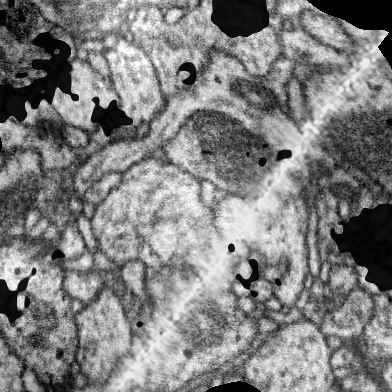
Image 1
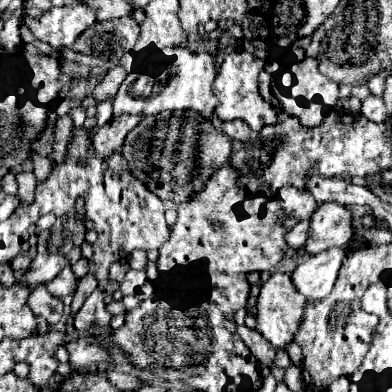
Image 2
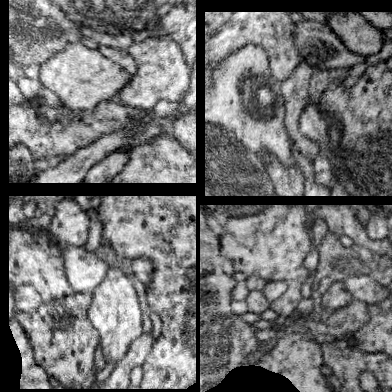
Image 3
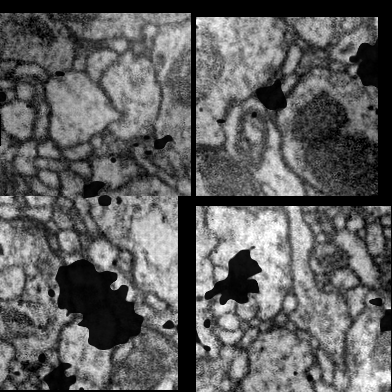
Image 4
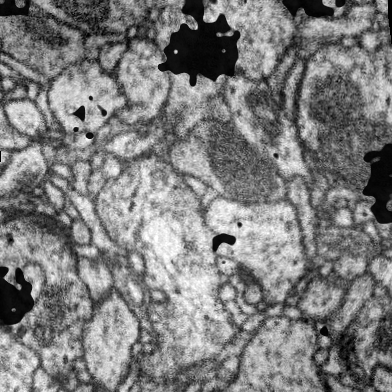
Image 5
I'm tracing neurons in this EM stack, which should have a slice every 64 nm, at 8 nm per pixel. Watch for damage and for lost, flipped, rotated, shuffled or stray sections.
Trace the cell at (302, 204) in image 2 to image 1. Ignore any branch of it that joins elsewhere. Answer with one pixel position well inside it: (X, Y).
(96, 194)

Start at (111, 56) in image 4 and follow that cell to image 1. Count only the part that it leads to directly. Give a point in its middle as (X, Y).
(97, 61)

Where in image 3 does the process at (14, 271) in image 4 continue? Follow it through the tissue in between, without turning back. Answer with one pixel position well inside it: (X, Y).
(28, 299)

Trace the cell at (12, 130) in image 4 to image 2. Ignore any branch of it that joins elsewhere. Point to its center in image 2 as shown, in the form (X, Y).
(373, 109)

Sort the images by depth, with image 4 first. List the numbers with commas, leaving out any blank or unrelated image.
4, 5, 1, 3, 2

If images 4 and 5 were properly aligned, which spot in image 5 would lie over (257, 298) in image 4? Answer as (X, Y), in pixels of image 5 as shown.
(260, 286)

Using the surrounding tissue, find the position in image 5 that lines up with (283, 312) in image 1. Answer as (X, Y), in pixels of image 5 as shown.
(275, 312)

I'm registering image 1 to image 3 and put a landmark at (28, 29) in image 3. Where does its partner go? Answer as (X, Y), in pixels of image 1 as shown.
(33, 52)

